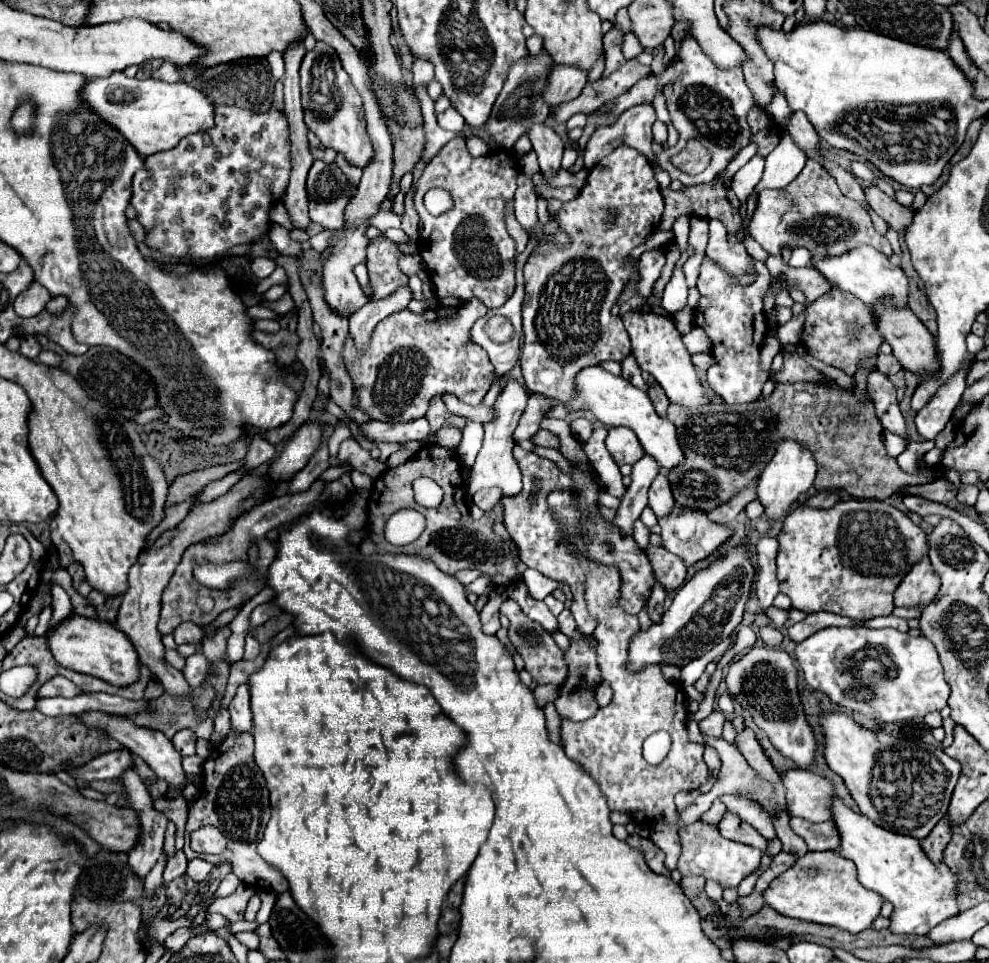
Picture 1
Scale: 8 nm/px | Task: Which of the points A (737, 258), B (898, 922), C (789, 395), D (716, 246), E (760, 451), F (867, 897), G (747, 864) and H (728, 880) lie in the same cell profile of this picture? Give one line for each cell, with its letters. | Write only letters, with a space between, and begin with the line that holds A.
A D
B
C E
F
G H

